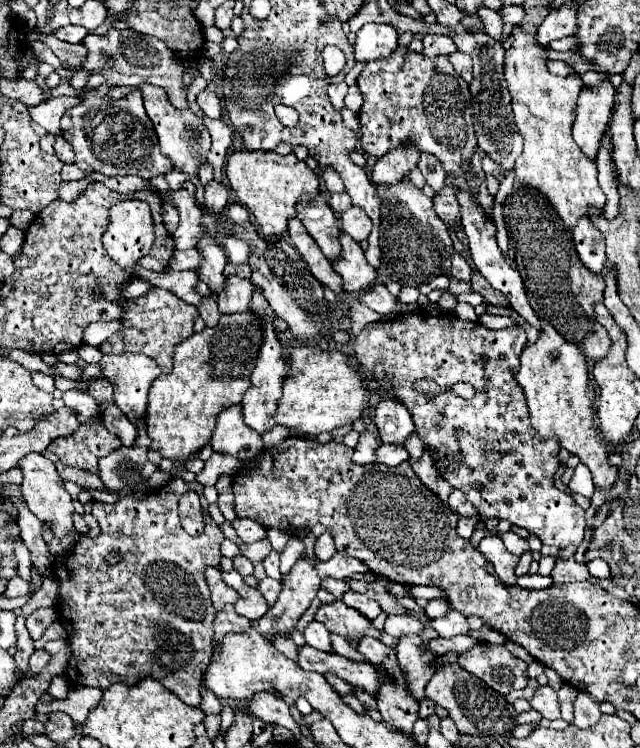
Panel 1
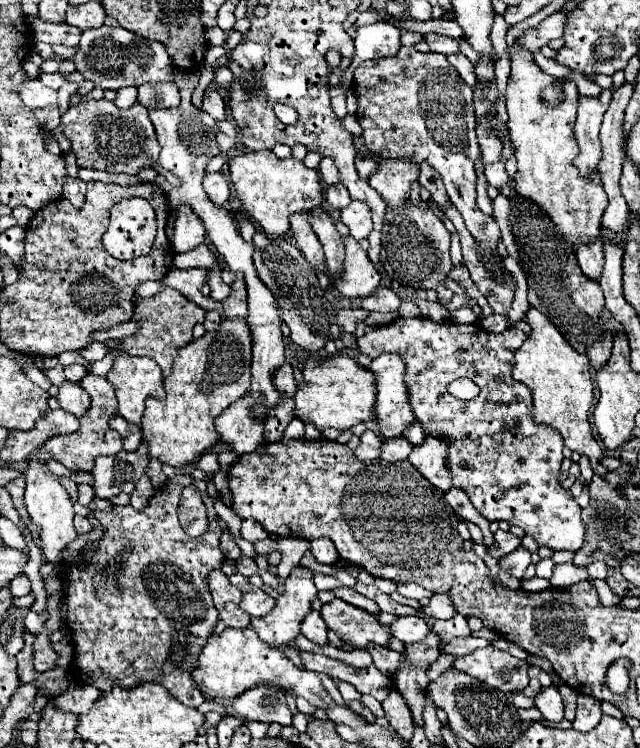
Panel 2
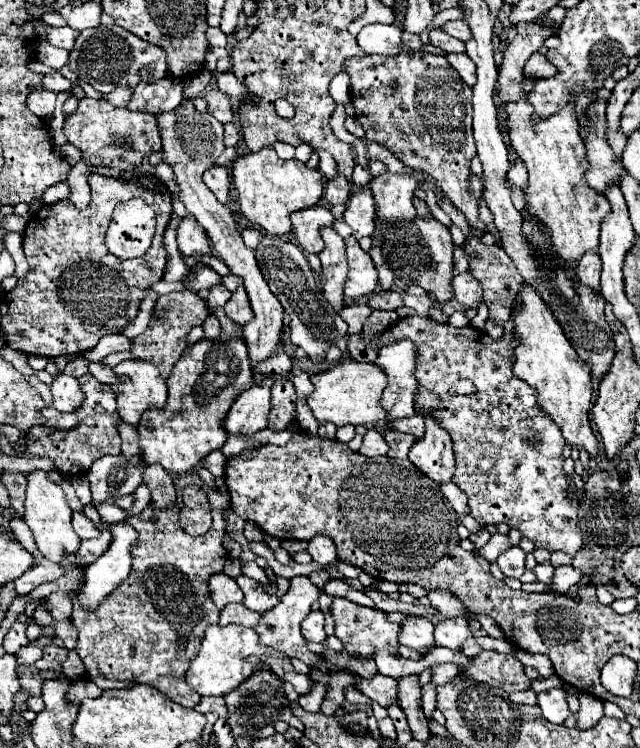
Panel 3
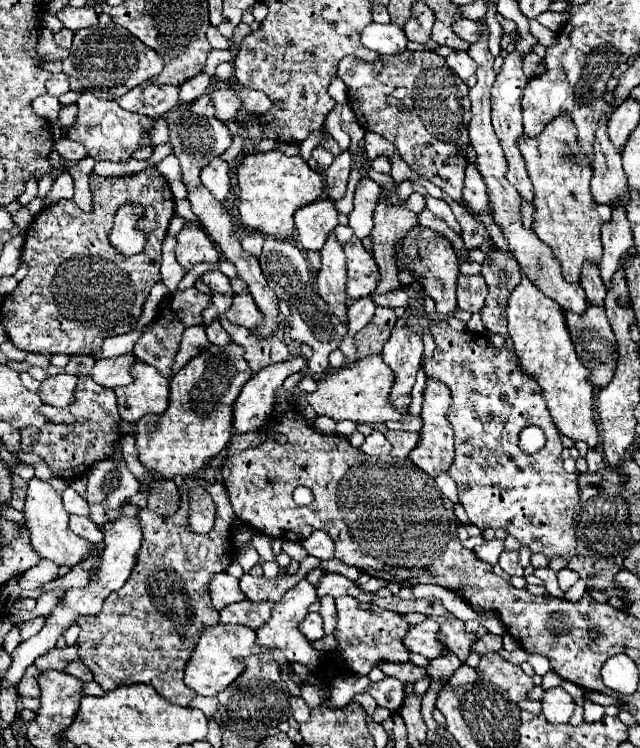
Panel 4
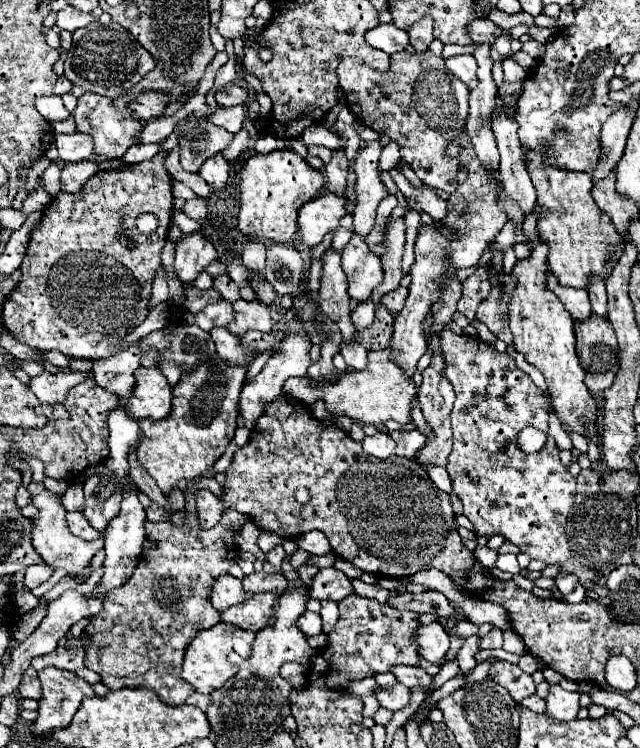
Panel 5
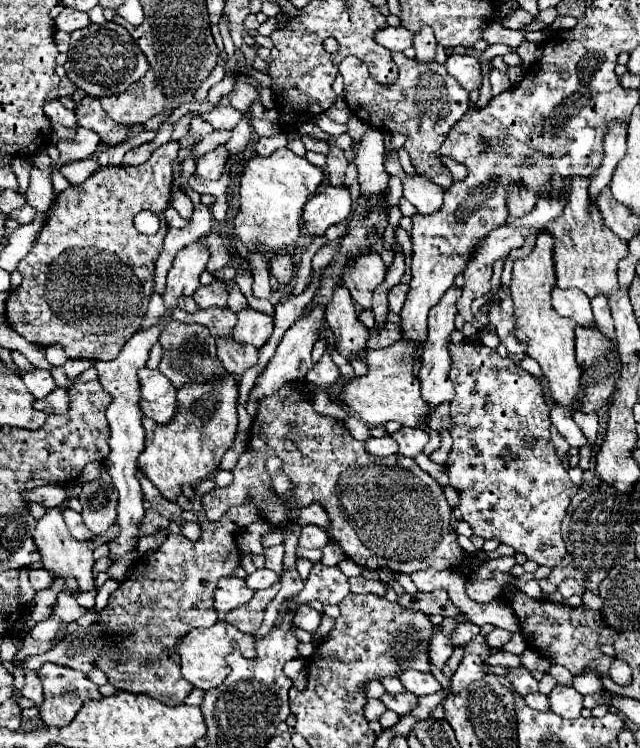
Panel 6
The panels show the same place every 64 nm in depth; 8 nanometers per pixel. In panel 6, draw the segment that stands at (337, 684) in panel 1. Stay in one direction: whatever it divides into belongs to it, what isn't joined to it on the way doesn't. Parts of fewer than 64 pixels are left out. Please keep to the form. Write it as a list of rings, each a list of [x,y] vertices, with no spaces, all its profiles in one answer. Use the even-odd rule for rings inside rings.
[[[370,700],[364,708],[364,716],[368,722],[378,722],[378,718],[386,712],[386,706],[380,700]]]

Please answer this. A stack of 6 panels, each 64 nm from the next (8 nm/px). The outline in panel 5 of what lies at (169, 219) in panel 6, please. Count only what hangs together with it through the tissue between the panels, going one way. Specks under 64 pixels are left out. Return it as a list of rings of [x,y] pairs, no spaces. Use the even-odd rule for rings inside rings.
[[[172,212],[172,224],[176,224],[182,232],[191,233],[200,230],[200,225],[193,219],[189,218],[187,215],[182,214],[182,212]]]

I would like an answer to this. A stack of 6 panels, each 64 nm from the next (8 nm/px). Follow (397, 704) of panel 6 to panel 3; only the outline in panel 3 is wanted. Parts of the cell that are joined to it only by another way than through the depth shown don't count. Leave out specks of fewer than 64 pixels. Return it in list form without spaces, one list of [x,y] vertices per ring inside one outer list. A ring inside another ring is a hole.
[[[376,674],[372,680],[360,680],[358,690],[384,708],[398,702],[398,680],[390,678],[390,676]]]

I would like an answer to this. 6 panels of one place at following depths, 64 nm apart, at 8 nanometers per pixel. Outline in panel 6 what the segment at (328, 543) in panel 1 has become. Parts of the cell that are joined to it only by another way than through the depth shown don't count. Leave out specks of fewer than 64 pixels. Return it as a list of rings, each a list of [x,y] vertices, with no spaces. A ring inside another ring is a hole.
[[[304,524],[302,534],[300,534],[300,546],[302,548],[324,548],[328,544],[328,536],[324,534],[322,528],[316,524]]]

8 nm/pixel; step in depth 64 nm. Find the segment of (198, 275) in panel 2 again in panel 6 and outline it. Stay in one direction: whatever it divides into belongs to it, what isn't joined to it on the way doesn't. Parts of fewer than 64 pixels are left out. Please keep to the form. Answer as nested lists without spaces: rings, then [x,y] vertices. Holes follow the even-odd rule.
[[[228,282],[228,290],[230,290],[228,308],[232,308],[232,312],[240,312],[242,308],[248,308],[248,300],[242,296],[240,288],[236,286],[236,282]]]

